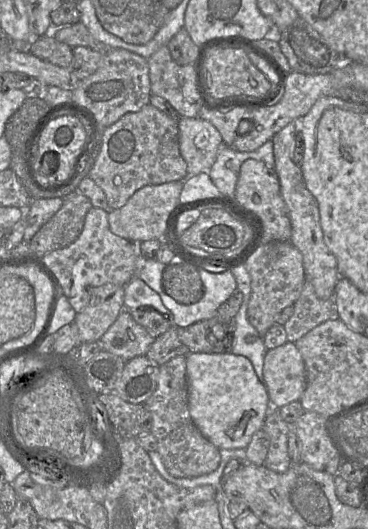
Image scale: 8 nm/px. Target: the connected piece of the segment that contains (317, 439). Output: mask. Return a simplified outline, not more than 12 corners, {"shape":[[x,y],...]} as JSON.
{"shape":[[305,411],[290,426],[301,461],[335,477],[342,462],[325,416]]}

